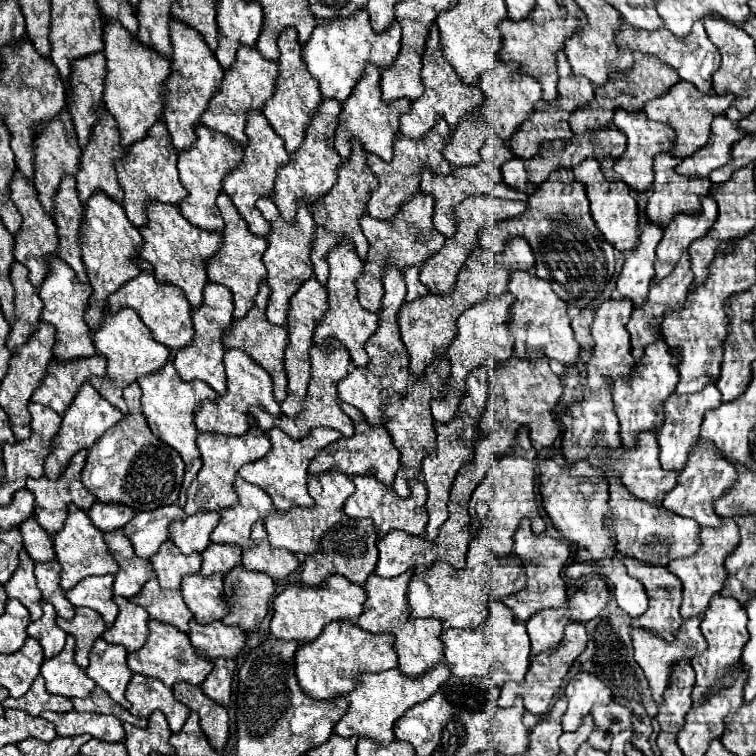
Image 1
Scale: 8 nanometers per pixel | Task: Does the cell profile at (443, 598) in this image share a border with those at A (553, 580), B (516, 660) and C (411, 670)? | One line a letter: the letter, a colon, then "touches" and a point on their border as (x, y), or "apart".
A: touches (524, 575)
B: touches (483, 621)
C: touches (410, 608)

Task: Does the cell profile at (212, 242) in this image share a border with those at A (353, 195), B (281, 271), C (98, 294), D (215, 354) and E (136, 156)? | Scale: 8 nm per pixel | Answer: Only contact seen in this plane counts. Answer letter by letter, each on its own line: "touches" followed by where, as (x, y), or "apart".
A: apart
B: apart
C: touches (141, 242)
D: touches (202, 296)
E: touches (158, 201)

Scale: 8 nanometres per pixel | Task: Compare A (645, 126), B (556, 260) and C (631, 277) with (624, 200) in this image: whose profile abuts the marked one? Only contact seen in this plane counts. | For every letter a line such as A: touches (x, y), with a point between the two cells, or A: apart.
A: touches (616, 180)
B: touches (590, 210)
C: touches (638, 239)

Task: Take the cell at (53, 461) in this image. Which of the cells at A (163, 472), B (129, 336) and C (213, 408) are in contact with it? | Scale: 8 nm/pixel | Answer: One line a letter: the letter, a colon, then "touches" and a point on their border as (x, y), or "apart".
A: touches (106, 430)
B: touches (104, 398)
C: apart

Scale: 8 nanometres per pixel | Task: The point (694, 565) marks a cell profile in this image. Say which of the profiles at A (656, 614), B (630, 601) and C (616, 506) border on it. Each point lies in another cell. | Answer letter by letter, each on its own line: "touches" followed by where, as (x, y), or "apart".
A: touches (682, 590)
B: apart
C: touches (688, 555)

